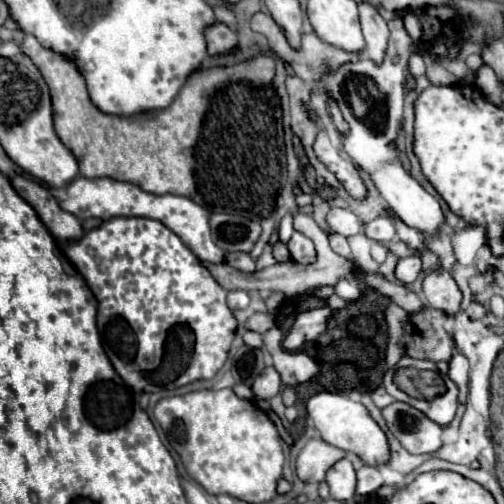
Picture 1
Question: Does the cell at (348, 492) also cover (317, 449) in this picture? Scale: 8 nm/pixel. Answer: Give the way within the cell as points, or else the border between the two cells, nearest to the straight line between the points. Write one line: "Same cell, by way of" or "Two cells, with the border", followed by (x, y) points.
Two cells, with the border (324, 481), (327, 472), (329, 471), (329, 468), (331, 468), (331, 466), (334, 466), (335, 462), (338, 462), (341, 458), (350, 456)

